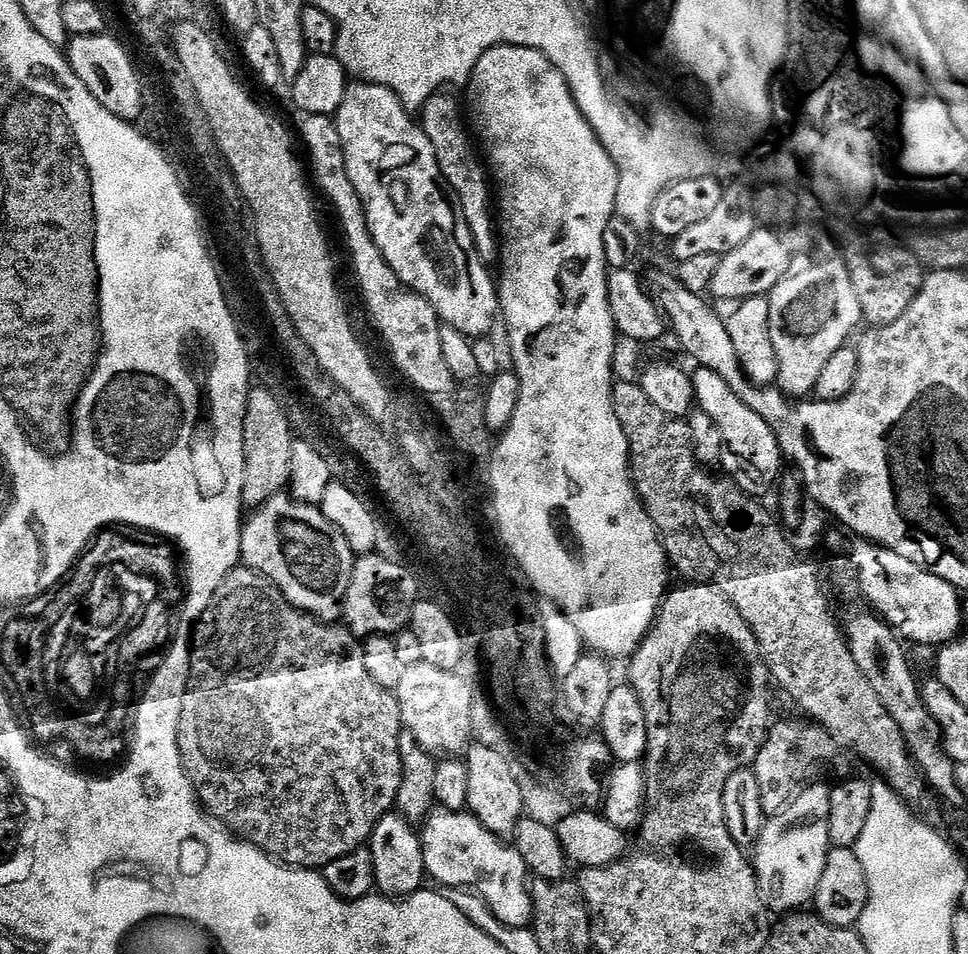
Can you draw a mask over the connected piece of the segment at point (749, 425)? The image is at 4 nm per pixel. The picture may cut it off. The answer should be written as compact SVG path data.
M697 367L695 371L691 377L696 404L699 411L710 414L710 422L714 422L714 426L718 426L718 434L722 434L722 468L728 471L727 479L746 495L764 498L772 487L772 491L777 487L782 476L782 453L774 430L765 420L758 418L758 414L754 414L754 410L750 410L750 406L746 406L746 402L742 402L742 398L738 398L738 394L734 394L734 390L730 390L730 386L726 386L726 382L714 374L714 370Z

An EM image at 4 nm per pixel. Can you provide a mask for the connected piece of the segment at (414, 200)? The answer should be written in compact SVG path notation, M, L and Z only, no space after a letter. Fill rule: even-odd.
M349 83L334 119L344 146L350 182L354 182L354 190L364 207L370 234L396 277L407 288L425 296L447 327L469 338L487 337L496 320L498 324L500 297L497 281L493 273L492 276L488 273L489 265L478 254L470 226L466 226L466 214L462 214L460 201L438 166L430 138L423 127L408 116L411 116L409 109L390 89L381 84Z

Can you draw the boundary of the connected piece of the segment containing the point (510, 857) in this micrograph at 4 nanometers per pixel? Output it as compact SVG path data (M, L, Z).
M440 812L428 816L422 828L424 866L429 877L448 888L477 888L488 908L508 928L528 928L532 922L530 873L522 854L493 836L471 812Z

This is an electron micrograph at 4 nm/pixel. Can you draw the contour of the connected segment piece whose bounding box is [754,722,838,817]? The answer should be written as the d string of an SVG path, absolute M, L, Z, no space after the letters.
M773 723L769 727L760 753L756 755L754 771L758 778L758 790L762 794L762 810L765 817L781 812L797 789L807 785L815 777L812 775L816 772L816 760L824 760L838 752L829 732L825 732L815 723L804 723L808 724Z

